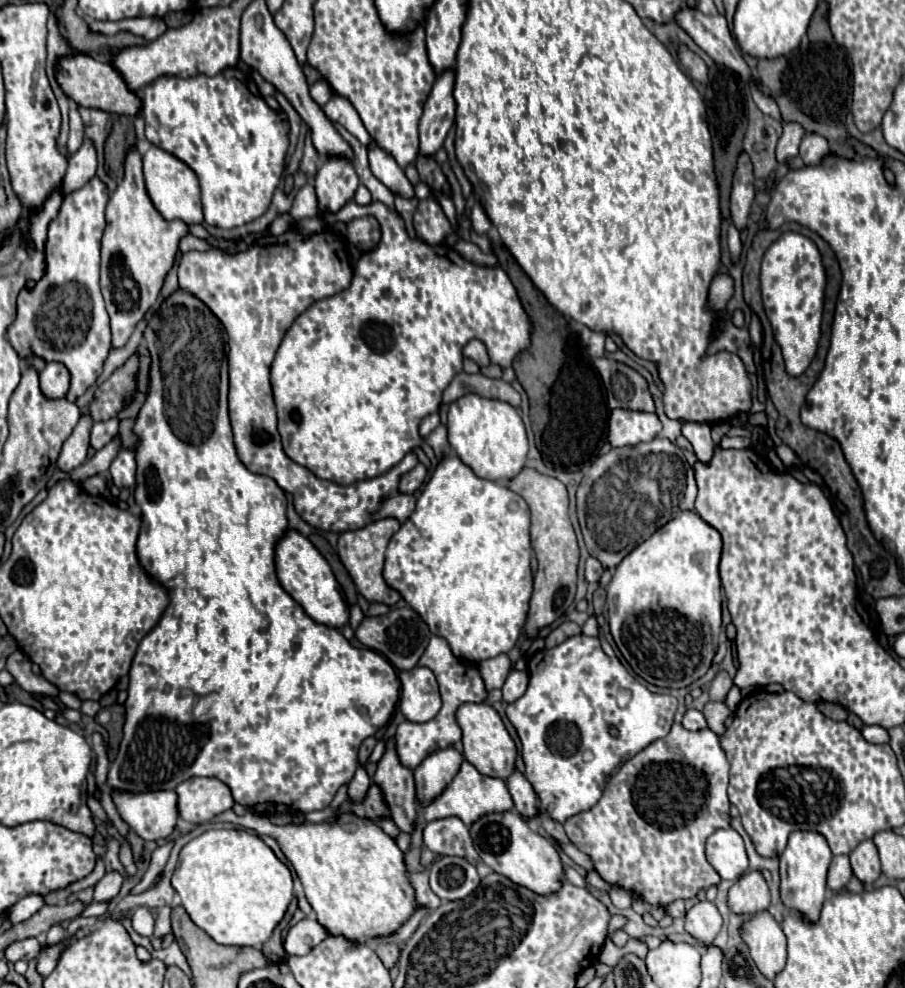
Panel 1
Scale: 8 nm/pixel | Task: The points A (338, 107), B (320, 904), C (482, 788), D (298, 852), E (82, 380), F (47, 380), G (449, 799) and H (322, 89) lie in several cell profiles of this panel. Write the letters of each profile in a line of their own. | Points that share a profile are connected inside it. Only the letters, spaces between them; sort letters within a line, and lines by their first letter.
A
B D
C G
E
F
H

